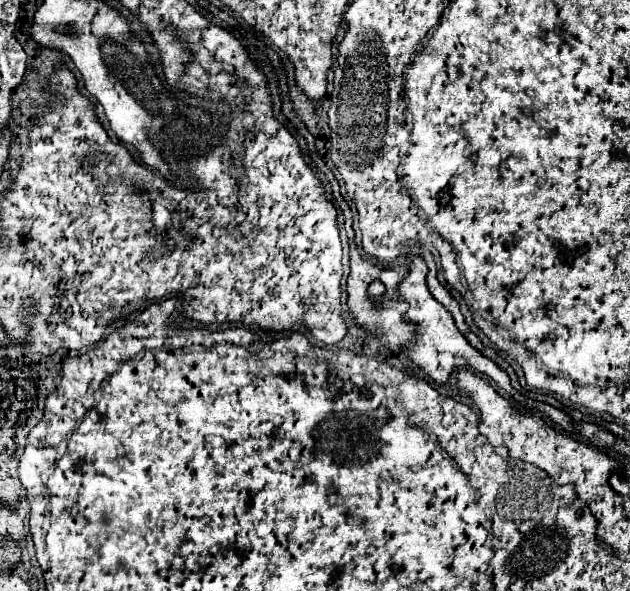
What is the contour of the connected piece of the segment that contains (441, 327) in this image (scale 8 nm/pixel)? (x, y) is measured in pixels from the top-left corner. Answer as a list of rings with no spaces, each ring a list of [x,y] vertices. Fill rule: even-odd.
[[[414,258],[408,276],[398,286],[400,298],[408,300],[408,304],[410,304],[410,308],[402,316],[402,320],[404,322],[416,322],[416,326],[418,326],[416,328],[416,340],[406,346],[406,350],[410,352],[410,358],[440,386],[444,386],[448,382],[448,378],[450,378],[450,374],[454,370],[472,370],[476,374],[488,376],[490,380],[496,382],[498,388],[510,393],[511,397],[514,396],[514,400],[524,404],[524,398],[512,388],[508,374],[496,362],[492,362],[482,352],[478,352],[476,348],[470,346],[470,342],[456,328],[452,314],[440,302],[436,302],[434,296],[428,292],[428,288],[426,288],[426,272],[428,272],[428,268],[426,268],[424,260],[422,258]]]

